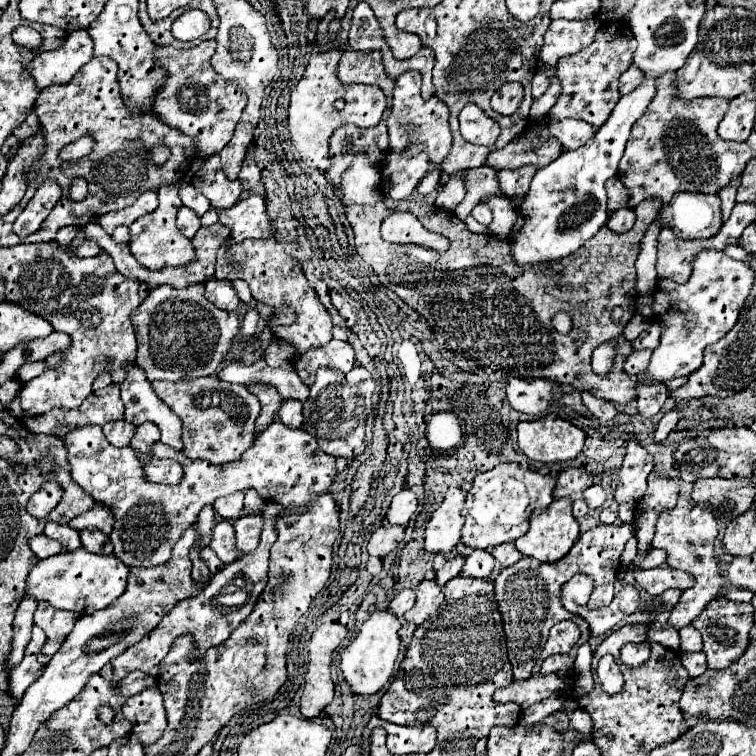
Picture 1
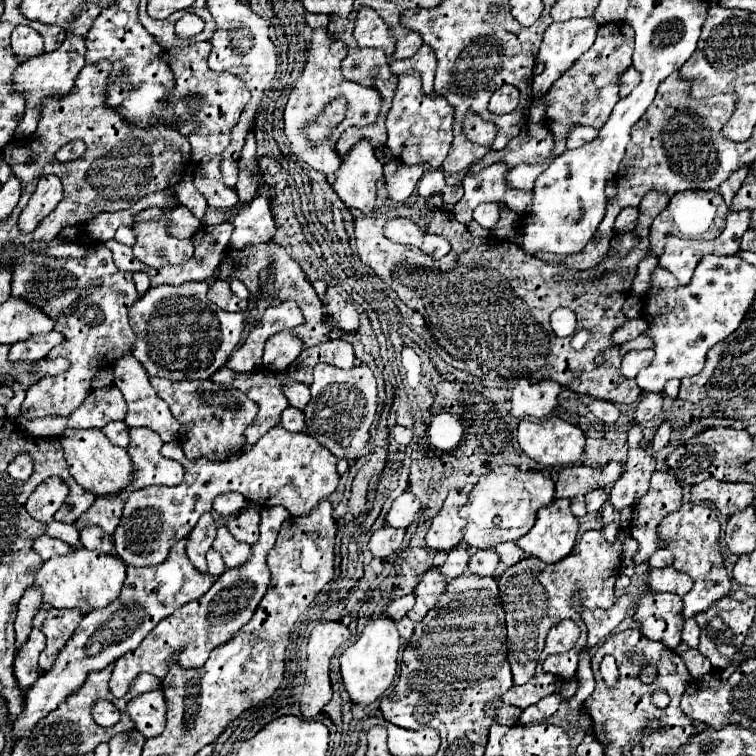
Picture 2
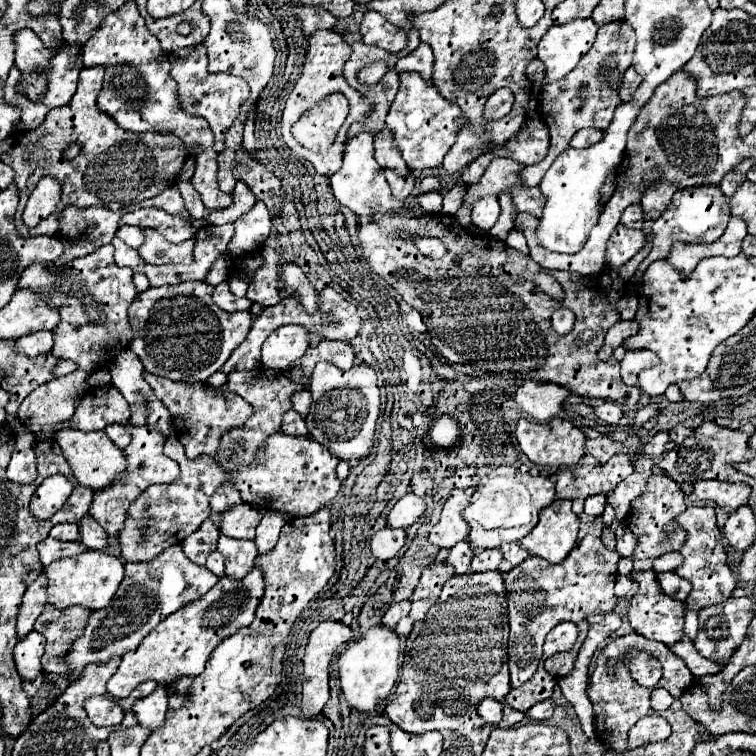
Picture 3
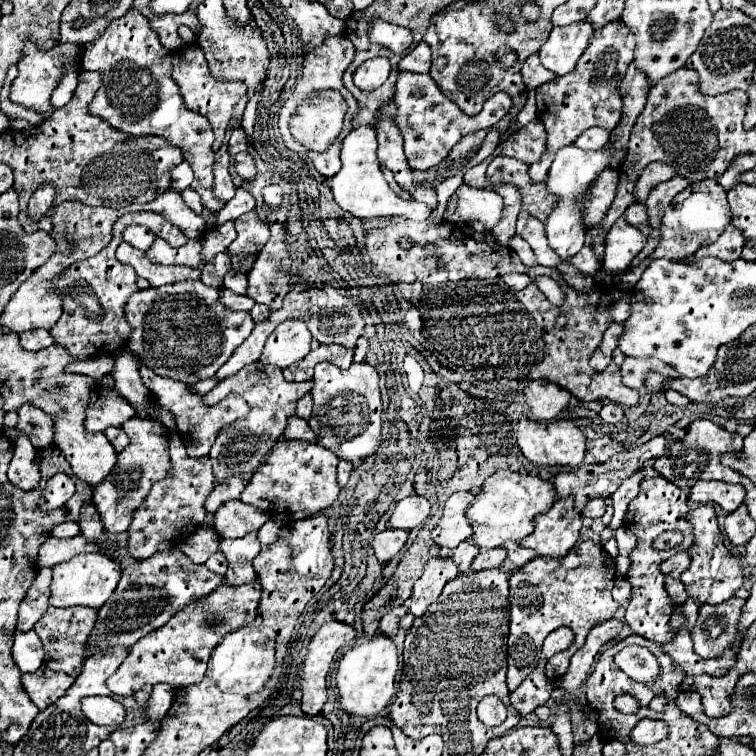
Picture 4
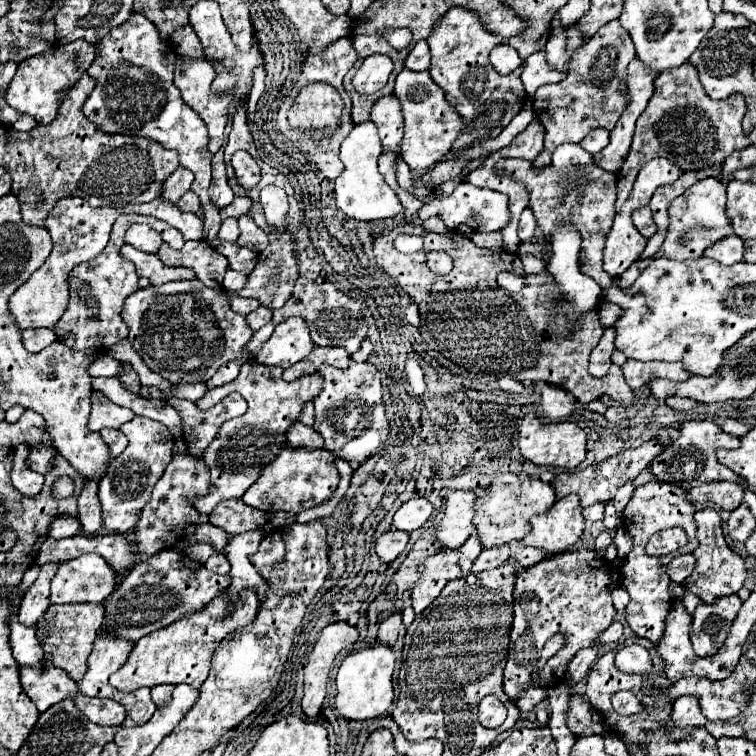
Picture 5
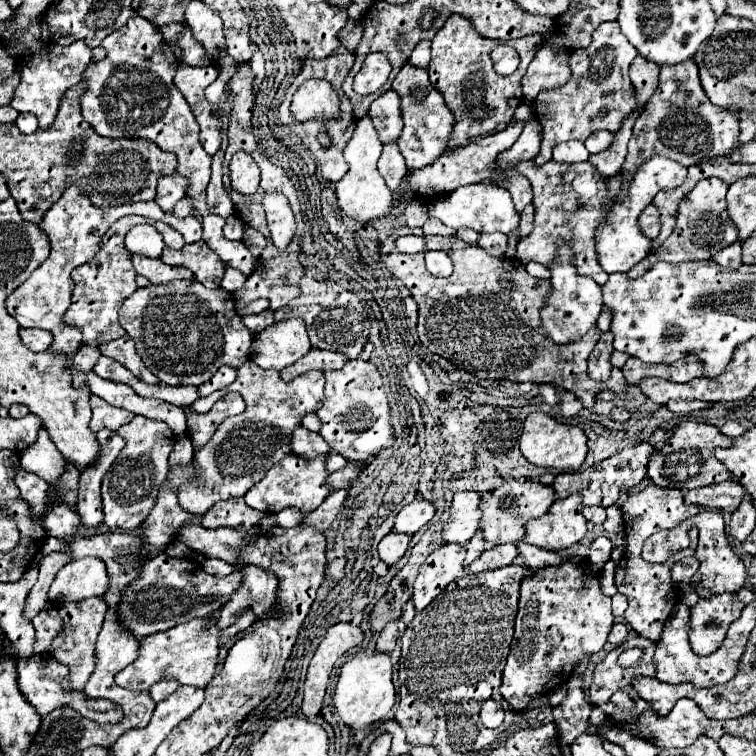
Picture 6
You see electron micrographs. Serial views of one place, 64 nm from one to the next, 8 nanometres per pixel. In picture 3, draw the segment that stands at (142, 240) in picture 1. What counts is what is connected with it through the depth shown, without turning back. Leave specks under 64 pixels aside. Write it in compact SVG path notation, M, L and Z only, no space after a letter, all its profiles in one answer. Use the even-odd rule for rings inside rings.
M146 228L144 232L146 232L146 242L142 248L138 248L138 254L148 264L190 264L194 260L194 238L182 244L170 244L158 230Z

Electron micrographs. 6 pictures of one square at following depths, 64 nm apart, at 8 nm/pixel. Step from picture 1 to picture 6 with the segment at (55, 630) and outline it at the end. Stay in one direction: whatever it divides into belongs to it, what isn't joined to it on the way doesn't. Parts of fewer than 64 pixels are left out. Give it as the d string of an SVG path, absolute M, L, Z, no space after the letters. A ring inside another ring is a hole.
M88 598L82 602L68 602L60 606L60 616L64 618L64 630L60 632L60 638L56 638L56 642L52 642L50 646L50 654L66 664L70 668L70 674L62 680L62 690L64 692L82 692L84 694L84 686L90 678L90 674L96 668L96 638L100 632L100 626L104 622L104 614L106 614L108 606L102 598Z

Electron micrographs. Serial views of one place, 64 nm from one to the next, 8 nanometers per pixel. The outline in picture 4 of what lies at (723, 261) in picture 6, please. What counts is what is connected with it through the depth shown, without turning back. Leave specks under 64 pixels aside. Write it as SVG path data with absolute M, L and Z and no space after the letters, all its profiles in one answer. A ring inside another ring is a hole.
M732 224L724 230L724 234L710 246L704 246L698 250L698 254L692 256L692 260L698 260L702 256L716 256L724 262L734 262L740 258L744 246L744 236L740 234L740 230L736 230Z

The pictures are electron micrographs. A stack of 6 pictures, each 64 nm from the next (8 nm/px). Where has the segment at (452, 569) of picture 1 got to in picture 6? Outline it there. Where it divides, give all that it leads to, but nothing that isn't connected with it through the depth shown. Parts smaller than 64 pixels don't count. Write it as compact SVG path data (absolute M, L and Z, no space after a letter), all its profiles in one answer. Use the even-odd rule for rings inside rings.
M478 530L478 532L474 534L474 538L466 544L466 548L468 548L468 556L466 556L466 566L468 566L468 564L472 564L472 562L486 550L486 542L484 542L484 536L482 536L480 530Z

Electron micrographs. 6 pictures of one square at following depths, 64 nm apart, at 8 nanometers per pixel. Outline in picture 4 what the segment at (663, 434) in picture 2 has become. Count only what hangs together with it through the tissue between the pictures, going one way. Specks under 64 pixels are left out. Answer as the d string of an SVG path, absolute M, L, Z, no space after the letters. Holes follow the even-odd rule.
M656 436L656 438L652 438L650 442L646 442L642 446L636 446L632 450L624 450L624 452L612 456L604 464L590 464L590 466L582 466L578 470L572 470L572 472L558 472L554 476L554 488L556 488L556 492L558 492L560 498L574 496L576 498L576 510L582 512L592 498L608 498L608 496L612 496L618 490L618 486L622 484L622 480L630 478L648 460L662 456L664 454L664 446L666 446L664 436Z

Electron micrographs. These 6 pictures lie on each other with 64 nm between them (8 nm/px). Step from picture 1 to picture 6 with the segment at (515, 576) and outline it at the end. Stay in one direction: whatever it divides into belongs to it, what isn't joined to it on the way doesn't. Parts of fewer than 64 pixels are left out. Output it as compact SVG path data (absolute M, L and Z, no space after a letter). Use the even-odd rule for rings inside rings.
M582 560L580 566L572 566L572 562L566 562L564 566L558 566L558 568L536 570L532 578L524 580L524 586L520 588L518 606L520 608L516 616L516 632L514 632L508 662L502 674L502 686L500 686L502 698L510 704L514 712L522 712L530 708L534 700L567 683L572 674L572 668L580 658L588 654L596 654L598 650L604 648L610 628L614 624L610 598L602 594L600 578L596 572L592 572L592 566L586 560Z

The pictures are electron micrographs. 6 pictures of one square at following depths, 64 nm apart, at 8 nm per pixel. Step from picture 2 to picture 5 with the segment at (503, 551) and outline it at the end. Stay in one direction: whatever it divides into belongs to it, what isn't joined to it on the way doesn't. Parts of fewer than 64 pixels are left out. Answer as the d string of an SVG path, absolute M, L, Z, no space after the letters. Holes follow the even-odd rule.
M512 542L510 546L512 546L512 558L514 558L520 566L524 566L524 568L530 568L530 566L534 566L534 564L538 564L538 562L542 562L542 560L546 560L546 558L550 556L550 554L546 554L544 550L524 546L522 542Z

